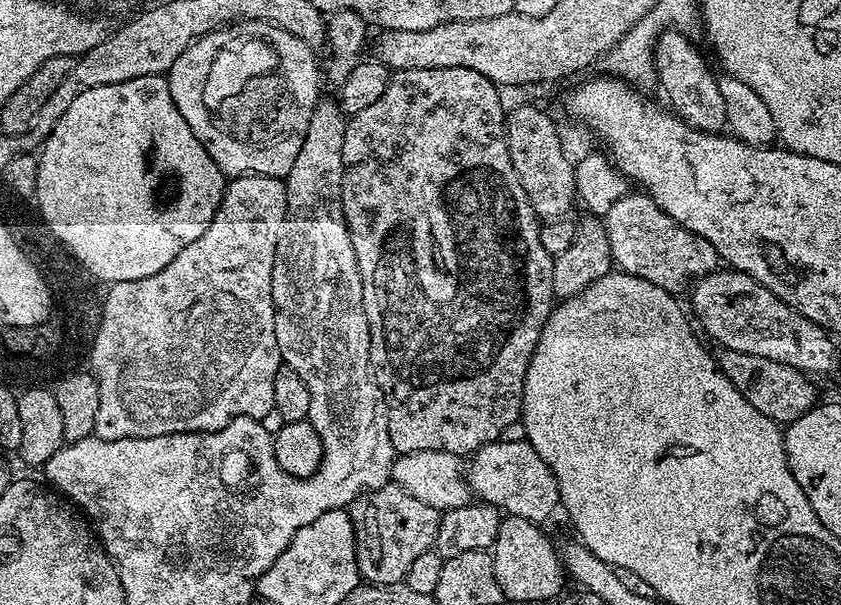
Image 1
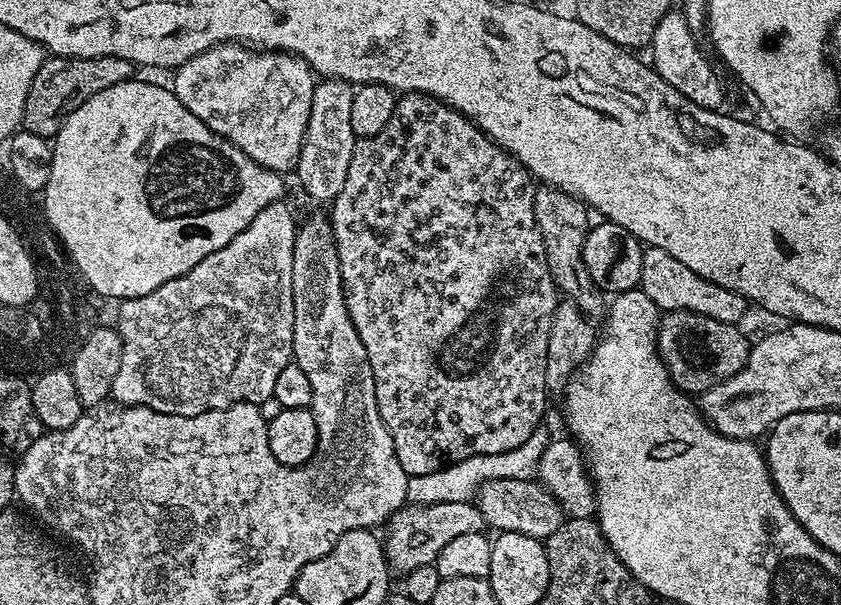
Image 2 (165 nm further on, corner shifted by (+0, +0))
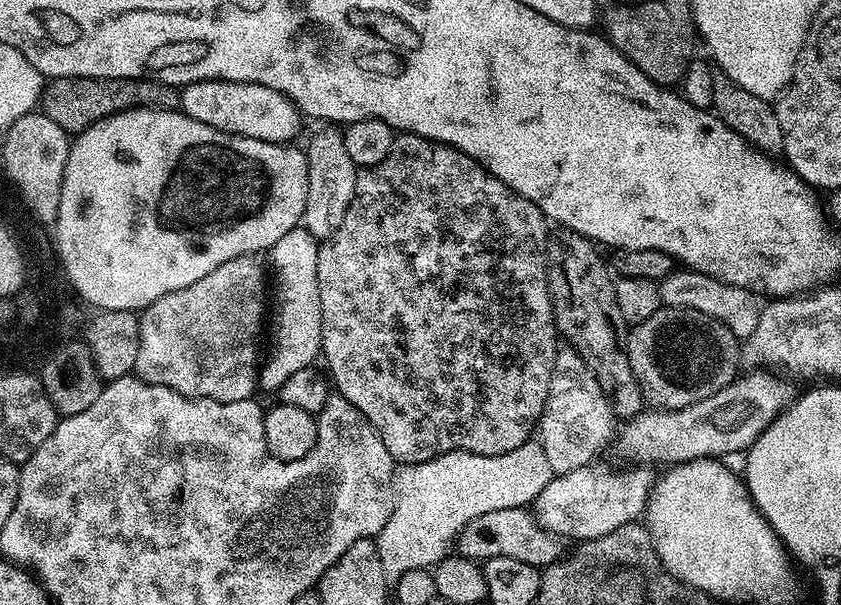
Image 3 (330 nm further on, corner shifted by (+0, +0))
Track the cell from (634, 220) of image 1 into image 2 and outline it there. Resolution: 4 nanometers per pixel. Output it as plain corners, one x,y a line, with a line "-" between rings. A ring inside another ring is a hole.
645,247
642,254
642,278
639,291
645,292
656,304
657,309
664,312
686,310
694,314
702,314
706,318
714,318
718,322
739,325
740,319
750,309
749,301
734,290
726,290
726,286
718,286
690,270
690,266
682,266
678,258
670,258
666,250

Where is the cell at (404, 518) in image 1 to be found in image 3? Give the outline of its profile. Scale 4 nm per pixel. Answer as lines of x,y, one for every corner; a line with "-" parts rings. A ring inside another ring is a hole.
527,507
503,508
490,510
490,514
482,514
482,518
466,525
458,538
458,552
477,562
490,558
518,558
518,562
526,562
543,570
561,559
560,544
561,537
548,532

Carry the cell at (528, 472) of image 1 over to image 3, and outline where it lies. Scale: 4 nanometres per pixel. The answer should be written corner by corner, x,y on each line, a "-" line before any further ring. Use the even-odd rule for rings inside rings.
761,371
764,372
762,374
756,374
754,376
744,376
741,375
739,378
732,381
731,384
728,384
722,390
718,390
714,393
710,398
702,398
702,402
694,402
690,406
686,406
682,410
678,410
677,412
665,412
663,410
642,410
639,415
633,417
624,428
624,452
626,455
630,456
631,461
634,462
649,462
655,464
654,462
658,462
660,464
664,464
663,466
675,466
677,464
688,464
691,460
706,460
709,458
728,458
724,456
728,456
731,452
740,452
743,453
745,450
751,448
753,442
761,436
765,430
770,427
771,424
774,423
777,416
780,415
782,411
782,403
780,404
780,384
775,380
774,377
770,376
769,371

